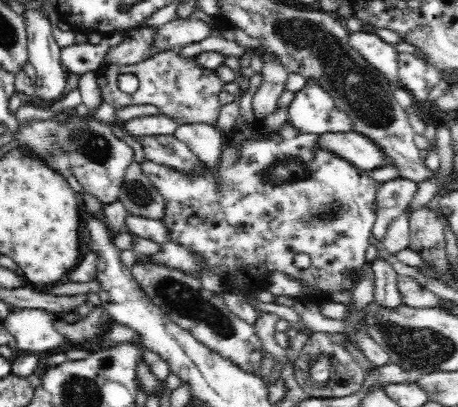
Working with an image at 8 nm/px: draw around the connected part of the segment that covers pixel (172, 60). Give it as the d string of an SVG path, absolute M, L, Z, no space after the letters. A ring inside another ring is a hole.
M177 50L159 52L138 64L126 66L103 65L95 70L97 83L101 89L102 100L116 109L132 104L151 104L157 106L161 115L172 118L179 125L203 124L215 125L219 118L219 93L223 90L224 82L212 69L199 67L195 63L195 56L185 58ZM121 74L135 74L139 83L138 89L127 94L119 89L117 78Z

